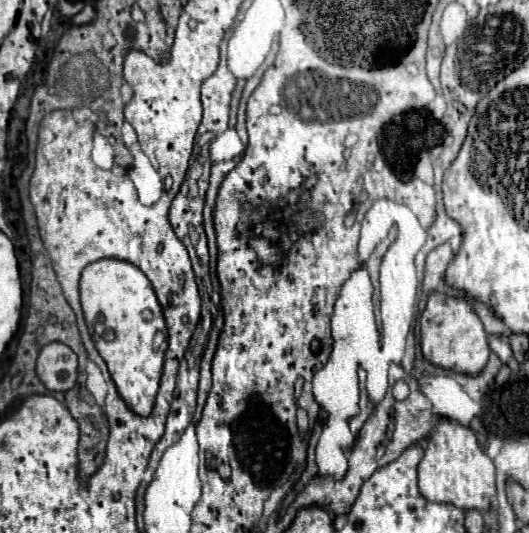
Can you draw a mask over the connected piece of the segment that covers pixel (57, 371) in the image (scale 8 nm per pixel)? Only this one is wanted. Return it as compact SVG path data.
M50 342L40 350L36 372L48 390L70 390L78 378L76 354L62 342Z

